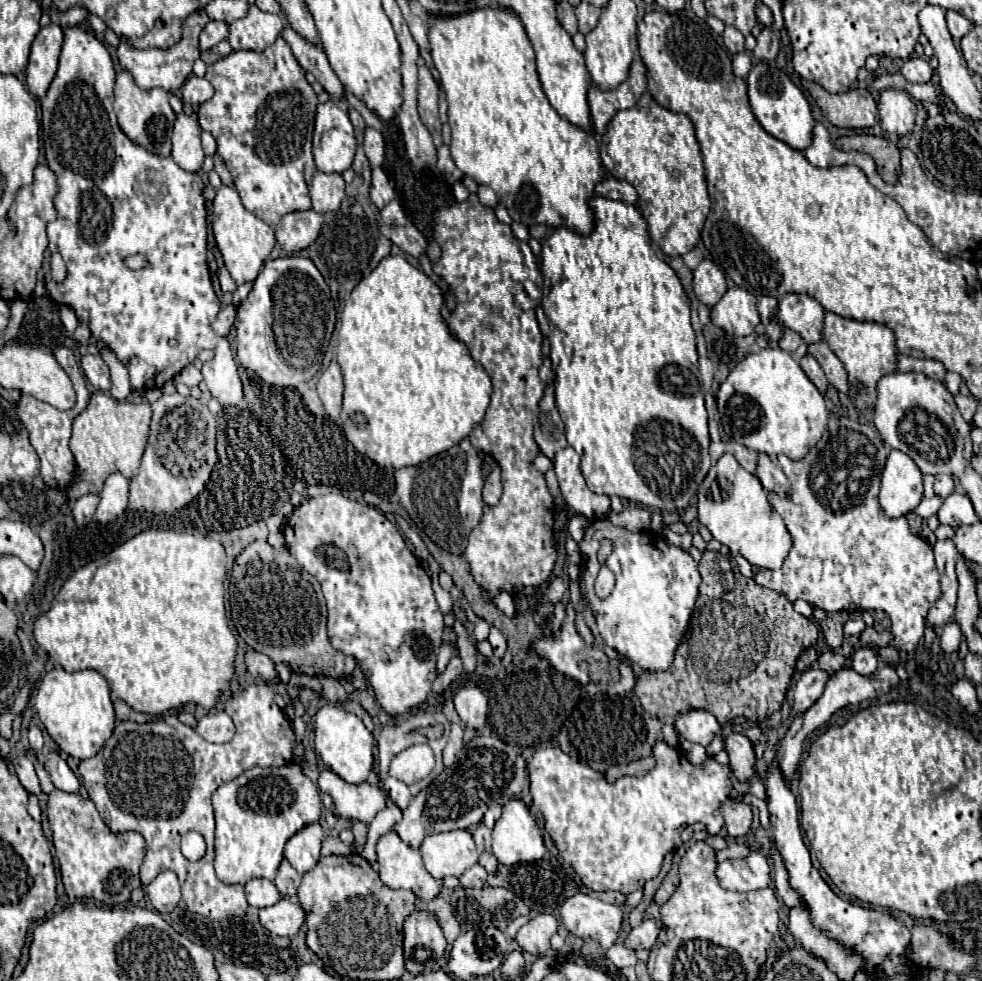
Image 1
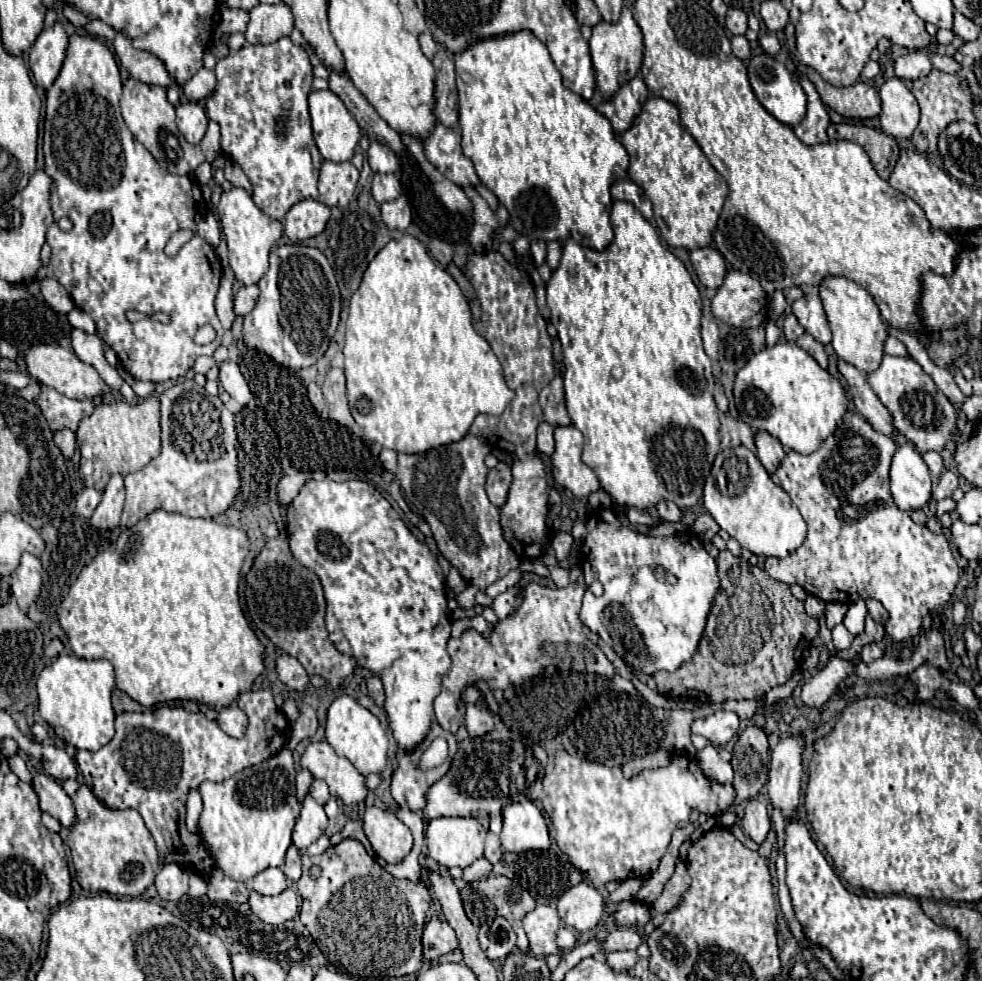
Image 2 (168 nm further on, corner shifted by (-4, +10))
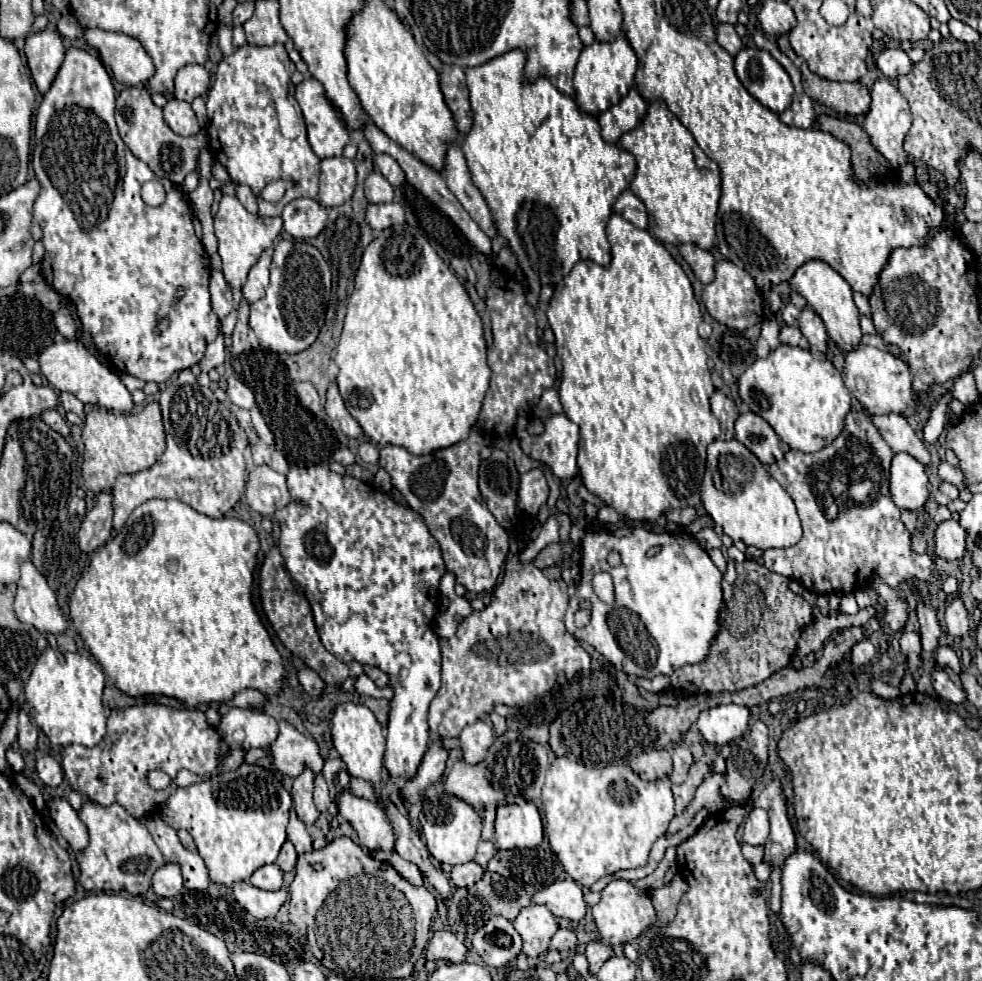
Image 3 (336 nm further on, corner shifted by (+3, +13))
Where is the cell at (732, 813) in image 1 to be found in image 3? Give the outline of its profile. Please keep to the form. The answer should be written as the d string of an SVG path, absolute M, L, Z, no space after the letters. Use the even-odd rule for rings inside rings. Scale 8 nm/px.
M752 808L752 812L748 814L746 822L744 822L744 834L742 840L750 846L758 846L764 844L770 832L770 824L768 824L768 812L762 808Z

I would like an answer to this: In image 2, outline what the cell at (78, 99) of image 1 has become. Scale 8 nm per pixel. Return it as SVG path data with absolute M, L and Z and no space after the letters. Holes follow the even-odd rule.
M71 35L63 67L51 89L47 89L43 153L45 171L53 179L53 215L55 219L67 217L73 223L73 229L61 231L55 223L49 227L47 243L51 245L53 255L47 267L47 277L59 281L67 289L75 305L95 321L101 339L117 353L119 363L135 379L159 383L185 375L199 355L211 355L221 345L223 327L215 313L215 295L219 289L221 265L215 249L197 235L199 213L205 213L205 201L197 179L191 181L191 177L187 175L169 175L145 147L143 153L137 153L137 141L127 129L119 111L119 95L119 67L109 47L89 35ZM179 229L193 231L193 237L179 249L173 259L169 259L163 253L163 247ZM127 309L143 313L145 319L127 323ZM159 313L171 319L169 325L155 321L155 315ZM201 325L211 325L217 331L217 339L203 347L193 343L193 335Z

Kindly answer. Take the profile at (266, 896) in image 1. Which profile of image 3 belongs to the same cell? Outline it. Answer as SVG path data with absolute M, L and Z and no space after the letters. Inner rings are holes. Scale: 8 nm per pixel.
M266 864L252 874L250 882L262 890L280 890L282 888L282 870L276 864Z

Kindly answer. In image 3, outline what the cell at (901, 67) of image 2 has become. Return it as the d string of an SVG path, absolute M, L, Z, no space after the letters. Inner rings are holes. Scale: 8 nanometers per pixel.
M886 48L876 56L876 66L886 78L898 78L912 70L912 60L900 48Z

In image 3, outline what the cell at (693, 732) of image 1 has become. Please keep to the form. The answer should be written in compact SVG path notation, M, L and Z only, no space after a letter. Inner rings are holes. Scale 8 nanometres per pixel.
M728 704L728 706L714 706L710 710L704 710L696 722L702 736L714 744L724 746L734 738L740 738L748 732L748 720L750 712L746 706Z

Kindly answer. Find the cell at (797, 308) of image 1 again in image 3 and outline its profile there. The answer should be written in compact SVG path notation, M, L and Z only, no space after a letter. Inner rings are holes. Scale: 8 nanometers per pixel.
M804 308L804 310L802 310L800 330L802 330L802 334L808 338L808 342L810 342L810 352L812 352L812 354L824 354L824 352L826 352L826 346L828 346L826 326L824 326L822 318L820 318L812 308Z

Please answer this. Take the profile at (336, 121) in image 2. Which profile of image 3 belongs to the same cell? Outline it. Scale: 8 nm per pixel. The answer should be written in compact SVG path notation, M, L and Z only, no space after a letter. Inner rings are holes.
M306 78L294 90L294 98L302 108L308 128L308 142L318 158L340 156L348 144L348 130L338 110L326 100L316 78Z

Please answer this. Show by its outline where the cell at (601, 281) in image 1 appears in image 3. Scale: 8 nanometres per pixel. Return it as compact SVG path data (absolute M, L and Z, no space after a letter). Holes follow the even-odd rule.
M614 214L608 222L608 240L612 246L612 264L608 268L600 268L592 260L580 260L570 276L562 280L554 290L554 296L550 300L550 306L546 310L550 328L556 336L556 352L564 366L564 378L560 382L560 402L564 406L564 414L580 426L580 452L578 452L578 468L584 486L588 492L598 496L606 506L612 506L622 518L626 520L658 520L668 510L678 510L686 506L698 506L700 504L700 486L704 478L704 466L706 466L706 448L712 440L720 436L720 424L718 418L710 410L710 396L714 392L714 384L710 380L710 368L708 368L708 356L706 356L706 344L698 336L698 324L702 322L702 314L698 308L698 302L692 292L692 284L684 270L676 264L676 260L670 256L670 252L658 244L646 230L636 228L622 216Z

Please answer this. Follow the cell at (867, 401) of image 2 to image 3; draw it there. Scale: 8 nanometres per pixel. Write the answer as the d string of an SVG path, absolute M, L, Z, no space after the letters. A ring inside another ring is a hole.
M900 414L870 416L870 418L894 452L906 452L906 454L914 456L918 462L922 462L924 466L930 466L930 462L932 462L930 450L924 444L924 440L920 440L916 436L916 432L910 428L906 418L902 418Z

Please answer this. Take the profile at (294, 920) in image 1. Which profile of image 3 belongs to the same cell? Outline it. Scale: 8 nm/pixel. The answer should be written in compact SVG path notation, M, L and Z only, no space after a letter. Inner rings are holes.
M236 882L232 886L232 894L238 900L240 906L244 906L254 918L272 918L280 910L280 906L286 900L284 890L268 892L252 886L250 882Z

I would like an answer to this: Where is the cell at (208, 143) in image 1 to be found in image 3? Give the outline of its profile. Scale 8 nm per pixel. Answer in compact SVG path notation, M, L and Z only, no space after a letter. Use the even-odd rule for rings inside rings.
M128 86L124 88L116 98L116 124L120 130L120 136L128 150L146 162L150 170L158 178L168 178L174 184L182 184L186 174L194 172L198 166L198 154L202 148L206 148L206 136L204 132L198 132L196 136L184 138L178 136L166 126L162 118L162 108L158 108L144 86Z

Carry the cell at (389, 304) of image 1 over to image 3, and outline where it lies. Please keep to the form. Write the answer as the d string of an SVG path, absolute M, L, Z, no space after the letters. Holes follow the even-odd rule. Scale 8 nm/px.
M408 224L402 226L390 226L388 230L382 230L370 246L364 250L360 268L354 278L354 292L348 300L348 314L344 318L344 328L342 336L338 342L338 354L336 354L336 366L338 366L338 376L336 384L338 390L346 402L348 412L358 420L358 424L364 428L364 434L370 436L378 446L404 446L412 454L430 454L432 450L448 448L464 438L468 438L470 428L476 424L482 400L488 390L488 380L490 380L490 366L486 362L486 340L484 340L484 328L478 312L474 310L474 304L466 292L466 288L460 284L456 278L454 270L436 254L436 250L430 246L430 242L424 238L424 234L418 228L412 228Z

